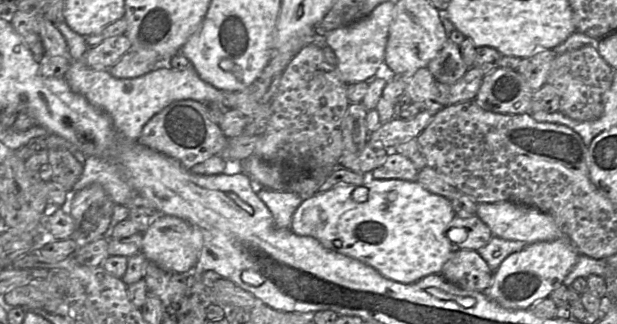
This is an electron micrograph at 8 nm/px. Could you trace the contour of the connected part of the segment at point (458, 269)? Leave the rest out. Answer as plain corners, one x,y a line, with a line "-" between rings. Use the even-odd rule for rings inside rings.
457,249
443,265
440,275
462,289
486,291
494,272
476,250

